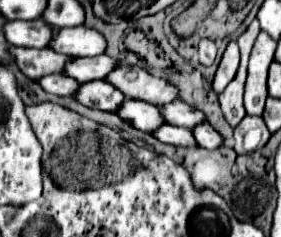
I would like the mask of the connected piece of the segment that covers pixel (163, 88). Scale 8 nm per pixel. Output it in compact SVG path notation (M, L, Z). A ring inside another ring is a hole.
M120 64L120 68L116 68L112 76L108 76L108 82L120 88L126 98L144 100L156 106L164 106L180 98L180 92L174 84L164 78L156 78L138 66Z

